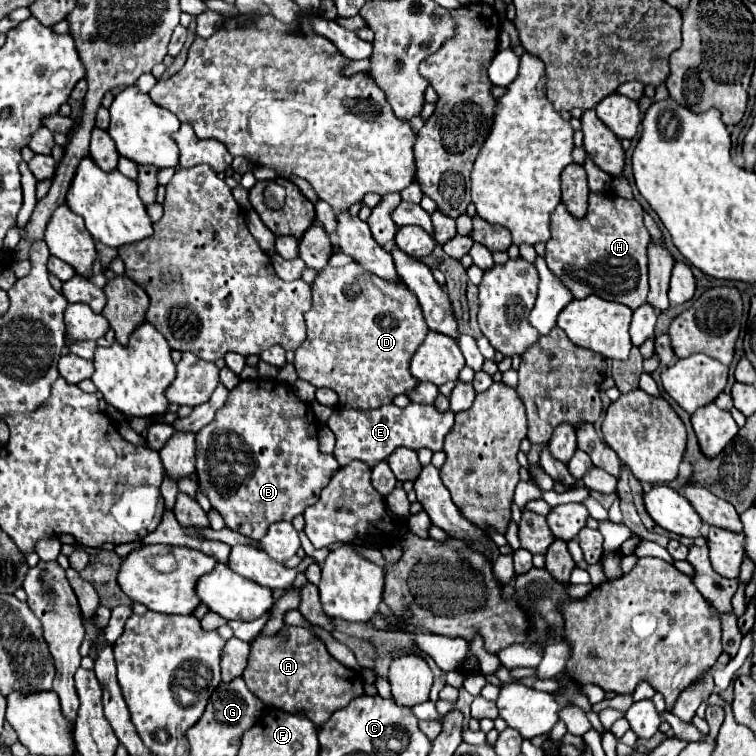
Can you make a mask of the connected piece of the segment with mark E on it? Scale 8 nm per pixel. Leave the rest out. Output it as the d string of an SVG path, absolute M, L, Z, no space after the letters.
M410 403L404 409L396 405L384 405L376 411L344 411L342 407L336 407L326 425L336 435L334 457L342 467L354 459L360 459L374 467L378 461L384 461L396 447L408 447L414 451L428 447L432 451L440 451L446 433L454 425L454 413L450 409L440 413L434 405L418 403Z

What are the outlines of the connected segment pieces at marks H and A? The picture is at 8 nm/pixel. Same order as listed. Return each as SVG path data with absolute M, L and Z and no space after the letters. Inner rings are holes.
M604 191L590 193L588 211L584 217L568 213L560 203L550 219L552 237L546 243L548 269L576 297L598 295L608 301L618 301L630 309L646 303L648 297L648 229L642 221L642 205L636 199L608 197Z
M284 625L276 635L258 635L250 641L250 657L242 677L264 705L280 707L288 713L304 711L316 727L324 725L334 711L364 695L364 679L360 673L338 663L308 629L294 625Z

